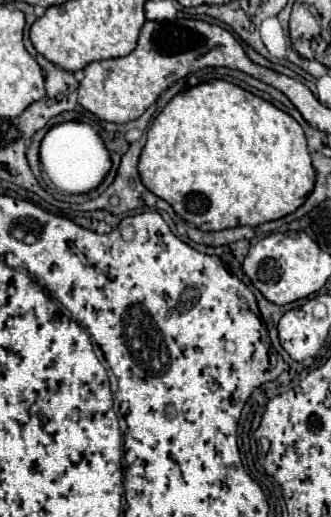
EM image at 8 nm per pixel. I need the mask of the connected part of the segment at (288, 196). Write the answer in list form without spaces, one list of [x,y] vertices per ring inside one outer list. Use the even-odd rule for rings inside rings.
[[[210,81],[210,83],[202,83],[202,85],[196,85],[188,91],[182,91],[178,93],[164,109],[162,113],[154,119],[154,123],[150,125],[148,129],[148,139],[146,139],[146,145],[142,149],[142,155],[140,155],[140,163],[138,163],[138,173],[142,177],[142,183],[158,197],[162,197],[164,201],[168,201],[172,205],[172,209],[186,221],[194,223],[200,231],[222,231],[222,229],[228,229],[228,227],[240,227],[240,225],[250,225],[250,227],[256,227],[260,223],[266,223],[266,221],[274,221],[274,219],[282,219],[290,213],[294,213],[308,197],[308,193],[312,193],[312,185],[314,185],[314,167],[312,167],[312,159],[310,159],[310,153],[308,153],[308,145],[306,145],[306,137],[304,137],[304,131],[300,127],[300,123],[290,117],[288,113],[280,111],[278,107],[274,107],[272,103],[252,95],[250,91],[244,91],[242,87],[238,85],[232,85],[228,81]]]

